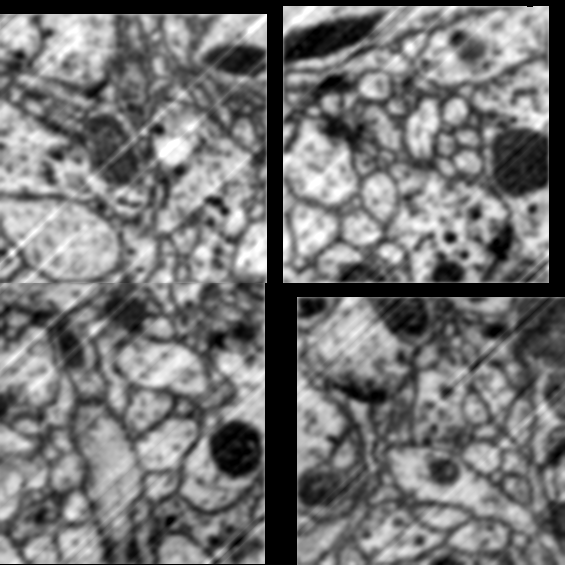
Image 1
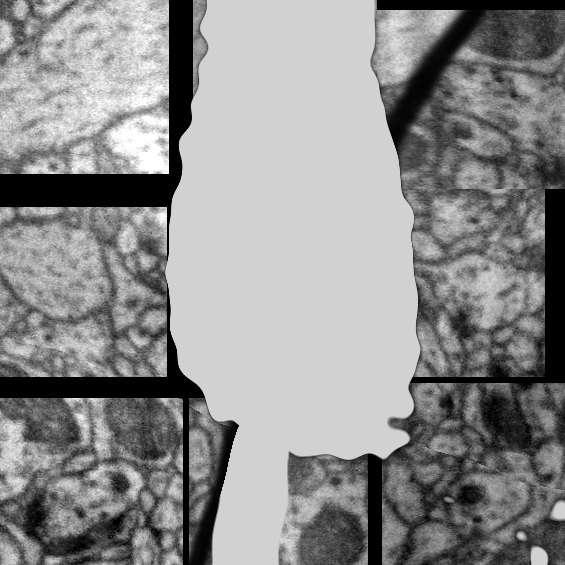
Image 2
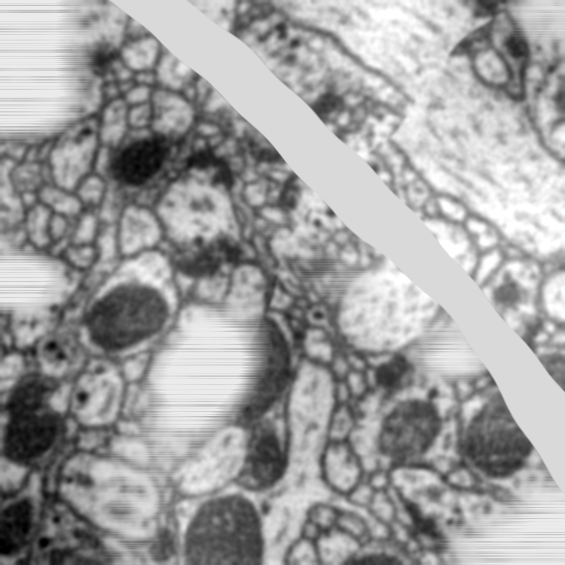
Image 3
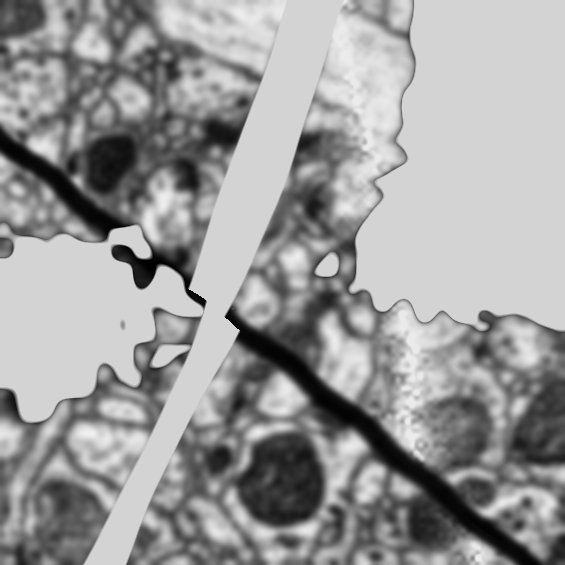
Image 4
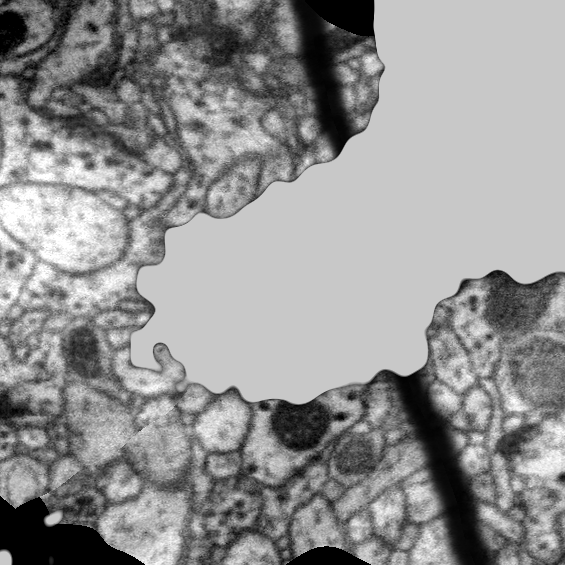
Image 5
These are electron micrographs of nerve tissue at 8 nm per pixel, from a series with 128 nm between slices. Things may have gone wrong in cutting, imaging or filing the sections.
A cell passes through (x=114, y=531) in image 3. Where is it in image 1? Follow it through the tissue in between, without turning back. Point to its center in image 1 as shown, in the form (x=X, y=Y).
(x=429, y=475)

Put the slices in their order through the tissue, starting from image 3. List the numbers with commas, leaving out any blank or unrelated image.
3, 4, 2, 1, 5

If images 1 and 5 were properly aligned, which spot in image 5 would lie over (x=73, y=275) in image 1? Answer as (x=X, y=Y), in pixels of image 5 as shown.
(x=87, y=268)

